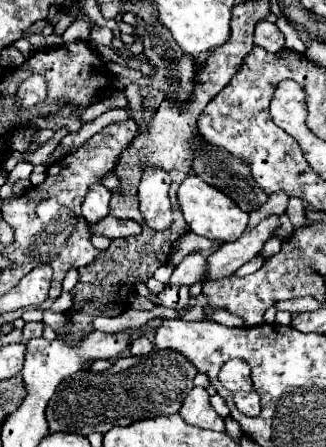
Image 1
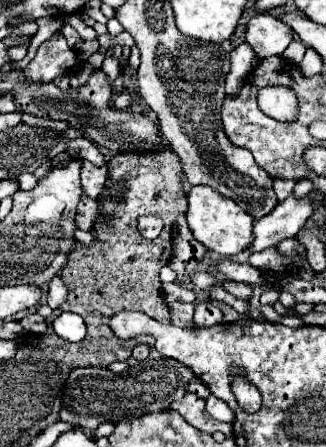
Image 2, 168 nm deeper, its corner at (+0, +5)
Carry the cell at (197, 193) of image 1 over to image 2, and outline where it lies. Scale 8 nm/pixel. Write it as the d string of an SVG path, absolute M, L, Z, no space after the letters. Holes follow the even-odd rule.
M204 185L192 187L188 193L188 225L194 233L194 237L210 251L220 253L222 257L232 257L244 249L250 247L250 241L254 241L252 237L252 223L254 219L242 211L234 201L222 197L218 191L208 189Z

